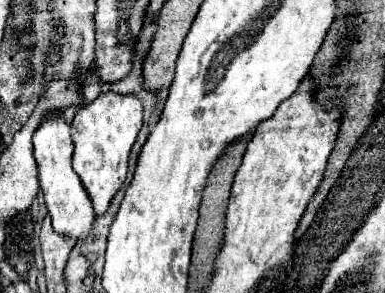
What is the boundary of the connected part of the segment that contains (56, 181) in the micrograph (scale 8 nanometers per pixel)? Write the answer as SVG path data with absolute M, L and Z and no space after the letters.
M46 117L46 123L38 127L34 133L34 157L38 161L40 171L40 185L46 199L48 215L52 217L52 227L58 235L74 237L76 241L88 241L94 227L94 209L92 201L86 195L86 189L72 169L72 139L70 139L70 127L62 117Z

